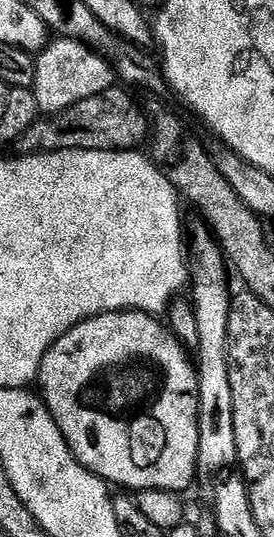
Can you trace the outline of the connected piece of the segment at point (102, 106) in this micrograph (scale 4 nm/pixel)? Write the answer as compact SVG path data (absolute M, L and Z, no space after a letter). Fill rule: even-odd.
M110 88L91 96L87 100L83 100L79 104L75 104L71 108L67 108L58 114L38 117L37 123L31 128L27 128L27 132L19 140L20 153L27 154L50 154L56 150L133 150L141 141L148 139L151 134L151 122L144 113L133 107L133 98L128 89Z

